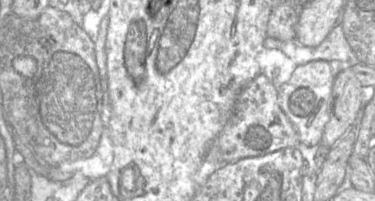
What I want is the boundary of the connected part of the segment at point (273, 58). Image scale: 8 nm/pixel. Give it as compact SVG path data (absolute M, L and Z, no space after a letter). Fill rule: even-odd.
M263 49L256 57L261 73L278 89L289 81L298 66L282 50Z

